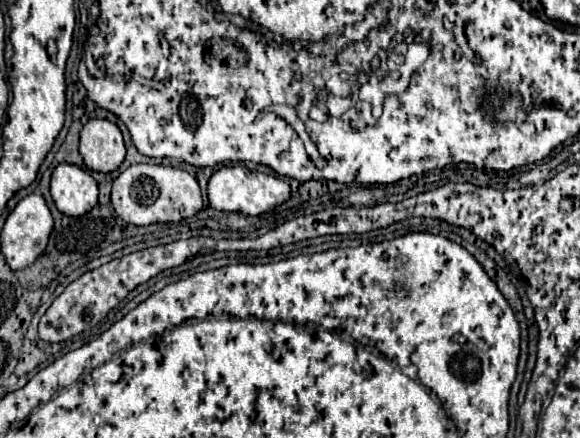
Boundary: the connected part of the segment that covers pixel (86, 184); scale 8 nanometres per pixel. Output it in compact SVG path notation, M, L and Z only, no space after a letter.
M60 163L52 171L50 195L60 213L80 217L98 203L98 185L88 171L70 163Z

